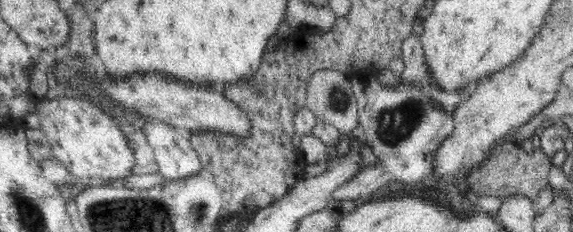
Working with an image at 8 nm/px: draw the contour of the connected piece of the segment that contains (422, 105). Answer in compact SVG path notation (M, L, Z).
M410 36L403 42L402 59L405 70L402 84L395 87L370 84L370 80L352 80L352 90L356 99L360 124L365 143L377 156L378 162L369 169L360 170L352 179L330 194L330 199L366 199L380 187L394 182L412 184L418 188L418 181L434 180L435 152L442 141L455 129L455 112L471 89L442 91L433 84L420 37Z

